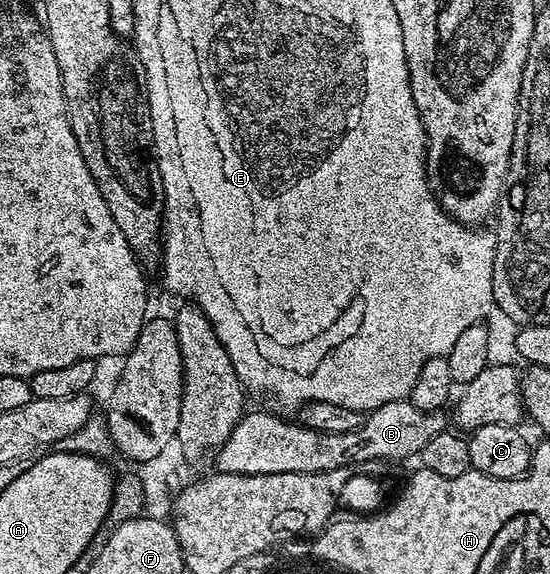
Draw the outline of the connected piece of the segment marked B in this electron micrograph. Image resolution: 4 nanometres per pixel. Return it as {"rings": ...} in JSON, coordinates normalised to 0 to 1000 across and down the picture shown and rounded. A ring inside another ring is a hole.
{"rings":[[[742,695],[696,702],[696,709],[676,714],[665,725],[664,739],[645,744],[645,751],[622,754],[589,754],[562,747],[538,732],[516,733],[496,720],[447,718],[438,735],[420,751],[420,758],[393,784],[396,824],[433,824],[435,828],[515,828],[516,824],[578,824],[609,821],[609,814],[651,814],[669,803],[736,803],[742,796],[756,798],[776,779],[776,770],[791,758],[811,753],[813,726],[807,718],[778,720],[762,716]]]}

